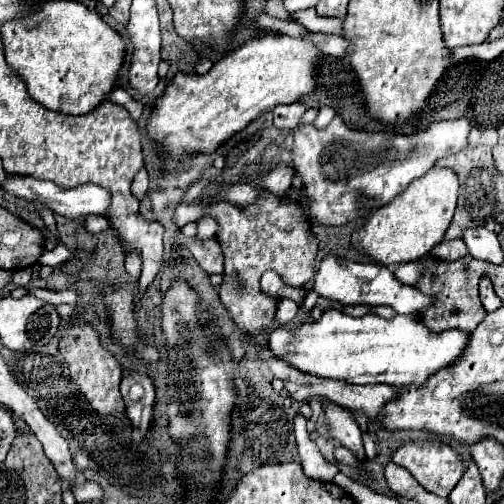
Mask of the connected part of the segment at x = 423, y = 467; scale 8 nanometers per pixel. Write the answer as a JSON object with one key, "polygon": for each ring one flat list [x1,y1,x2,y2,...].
{"polygon":[[431,440,431,442,409,442,409,444,403,444,395,450,393,454,393,462,407,468,415,480,431,494,437,494,441,498,447,498,449,492,457,486,457,482,461,480,463,476,463,462,461,462,461,456,459,452,455,452,447,442,441,442,441,440]]}

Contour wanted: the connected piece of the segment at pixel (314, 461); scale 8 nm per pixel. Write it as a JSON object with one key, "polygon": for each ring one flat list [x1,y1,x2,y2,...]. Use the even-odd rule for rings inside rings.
{"polygon":[[297,414,295,416,295,438,297,438,297,446,299,446,299,458,301,458,303,472,307,478,331,482,339,468,323,458,323,454,319,452,315,442,311,442,305,424,307,424,307,418]]}

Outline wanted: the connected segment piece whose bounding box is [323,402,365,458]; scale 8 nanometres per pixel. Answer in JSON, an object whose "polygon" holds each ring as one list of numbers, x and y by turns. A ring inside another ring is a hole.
{"polygon":[[327,402,323,412,325,412,329,436,333,440,337,440,339,444,343,444,345,448,353,450,357,456,365,458,365,450,363,450,363,442,361,442,361,428,357,426,353,414,349,410,345,410,343,406,337,406,335,402]]}

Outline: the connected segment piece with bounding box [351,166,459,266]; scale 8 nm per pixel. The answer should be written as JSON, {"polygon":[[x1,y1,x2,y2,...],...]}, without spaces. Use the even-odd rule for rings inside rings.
{"polygon":[[433,166,425,176,415,178,415,182,411,182,407,190,403,190,403,194,393,198,387,206,371,212,365,226,353,234,351,242,383,266,413,262,429,254,443,240,455,214,457,192,457,174,451,168]]}

